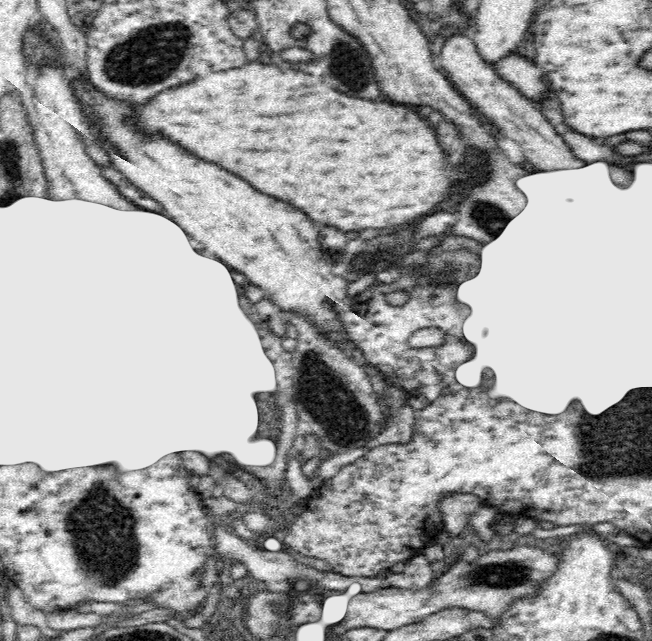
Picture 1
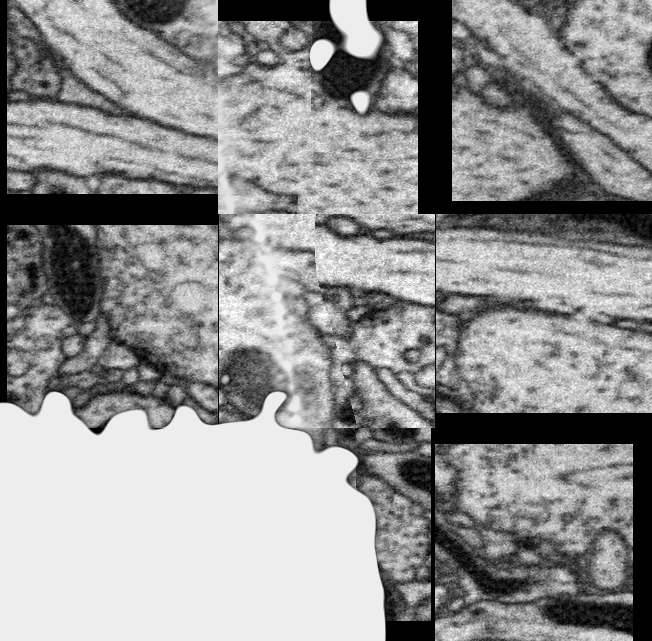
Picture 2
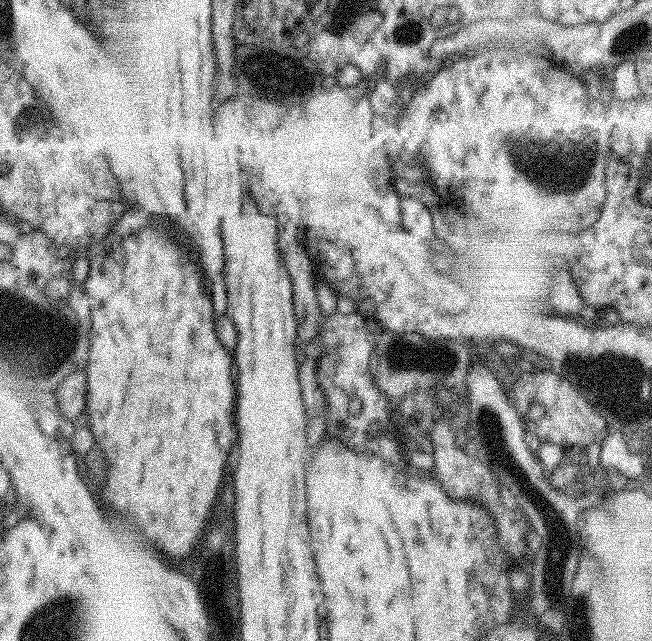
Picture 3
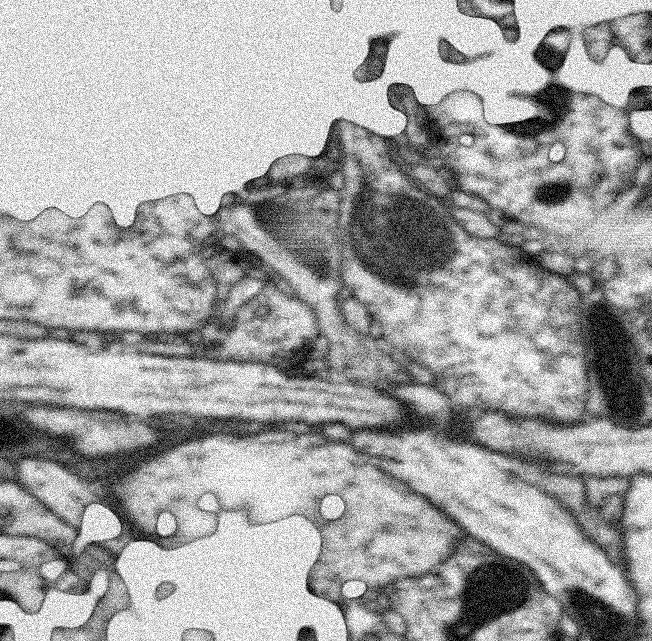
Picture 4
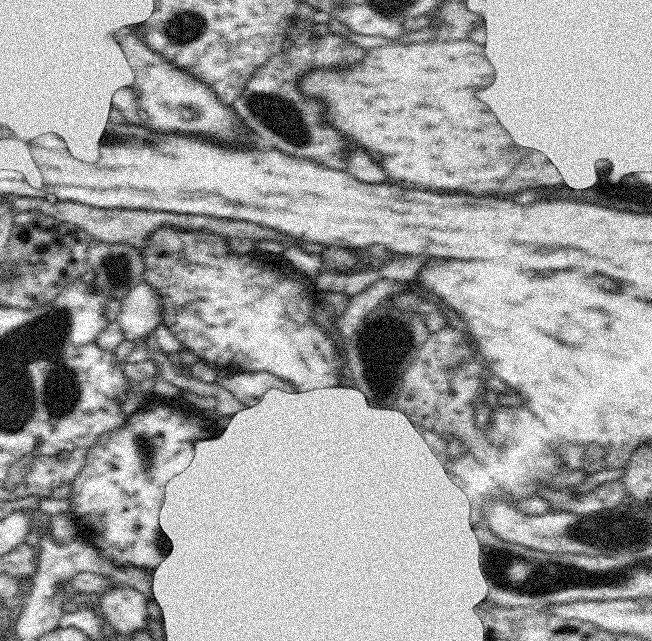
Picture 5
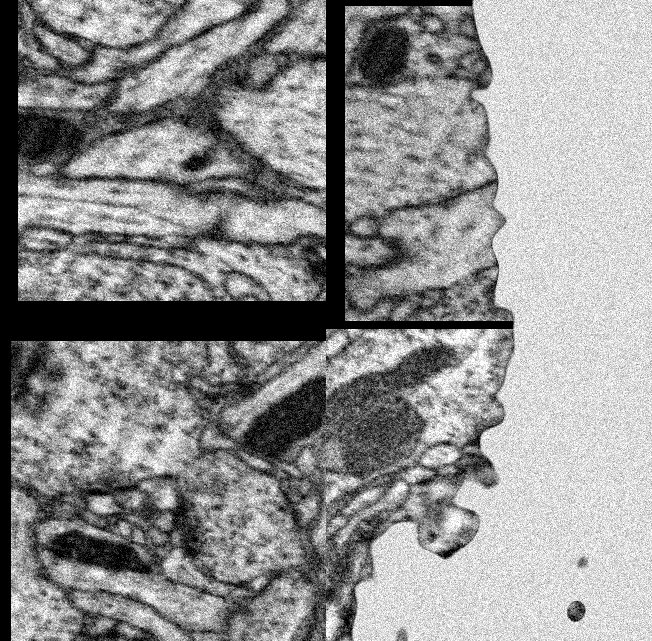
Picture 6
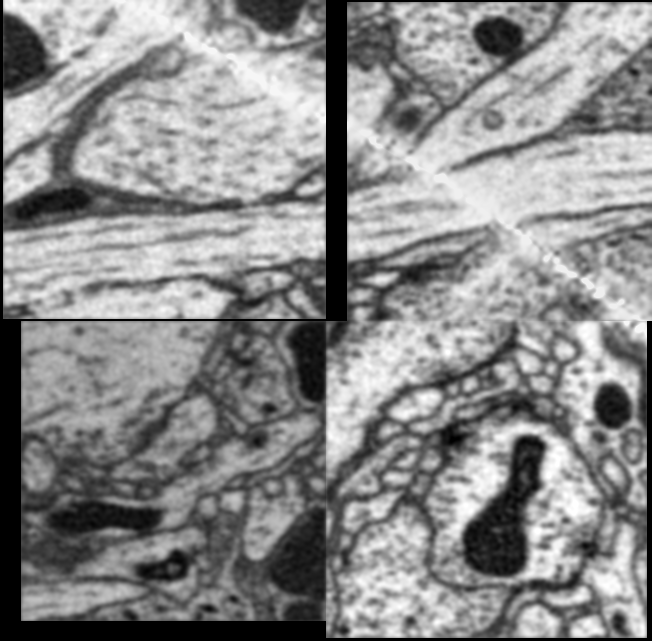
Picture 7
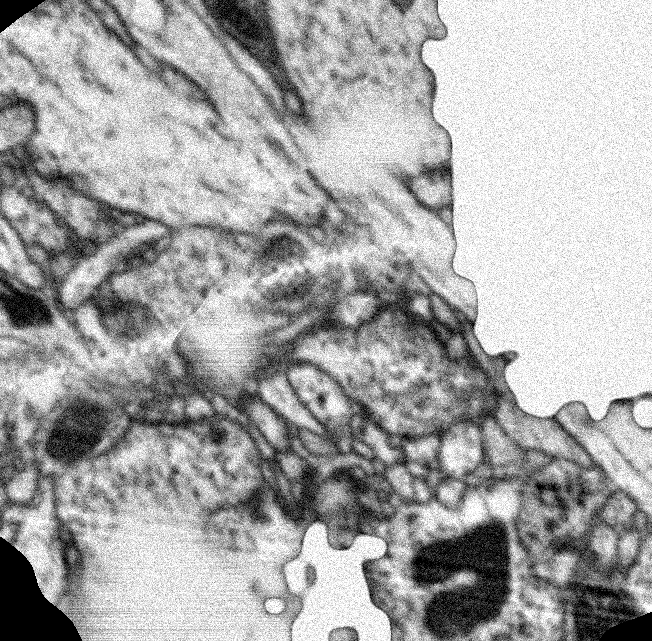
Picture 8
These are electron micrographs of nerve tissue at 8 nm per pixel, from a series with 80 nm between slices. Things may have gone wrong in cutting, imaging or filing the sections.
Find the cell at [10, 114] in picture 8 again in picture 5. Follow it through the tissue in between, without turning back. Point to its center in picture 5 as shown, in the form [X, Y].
[642, 474]

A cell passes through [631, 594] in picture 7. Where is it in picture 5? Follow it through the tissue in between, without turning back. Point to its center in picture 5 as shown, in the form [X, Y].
[57, 564]

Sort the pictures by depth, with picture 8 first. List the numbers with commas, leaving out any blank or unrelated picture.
8, 5, 7, 3, 2, 4, 6, 1

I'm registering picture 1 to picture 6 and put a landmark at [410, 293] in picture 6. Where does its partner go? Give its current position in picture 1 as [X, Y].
[256, 266]

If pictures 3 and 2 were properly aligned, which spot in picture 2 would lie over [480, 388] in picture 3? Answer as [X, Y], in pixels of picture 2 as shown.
[381, 453]

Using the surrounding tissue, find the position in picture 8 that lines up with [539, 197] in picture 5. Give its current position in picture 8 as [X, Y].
[290, 101]

